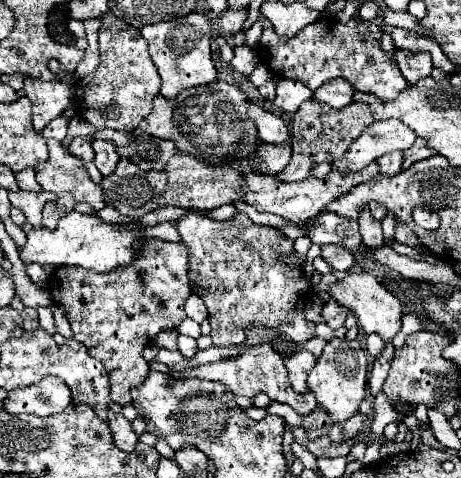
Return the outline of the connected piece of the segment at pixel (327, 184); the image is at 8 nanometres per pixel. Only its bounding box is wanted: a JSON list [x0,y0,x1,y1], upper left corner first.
[245,162,379,222]

